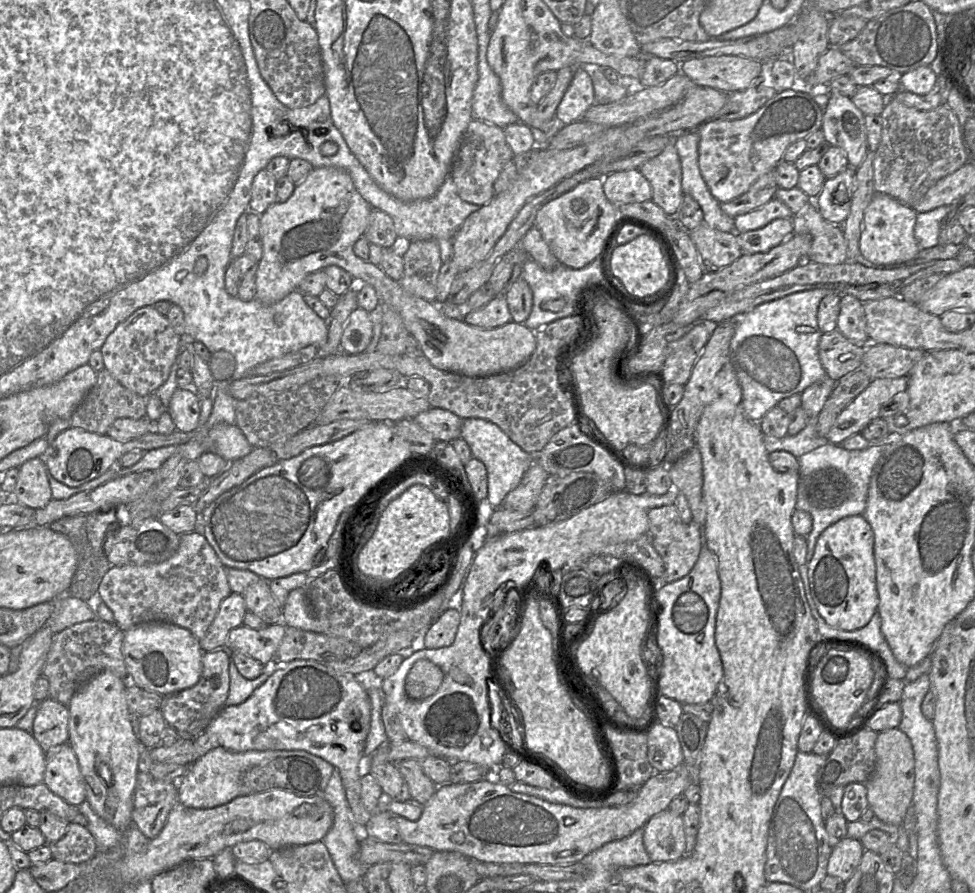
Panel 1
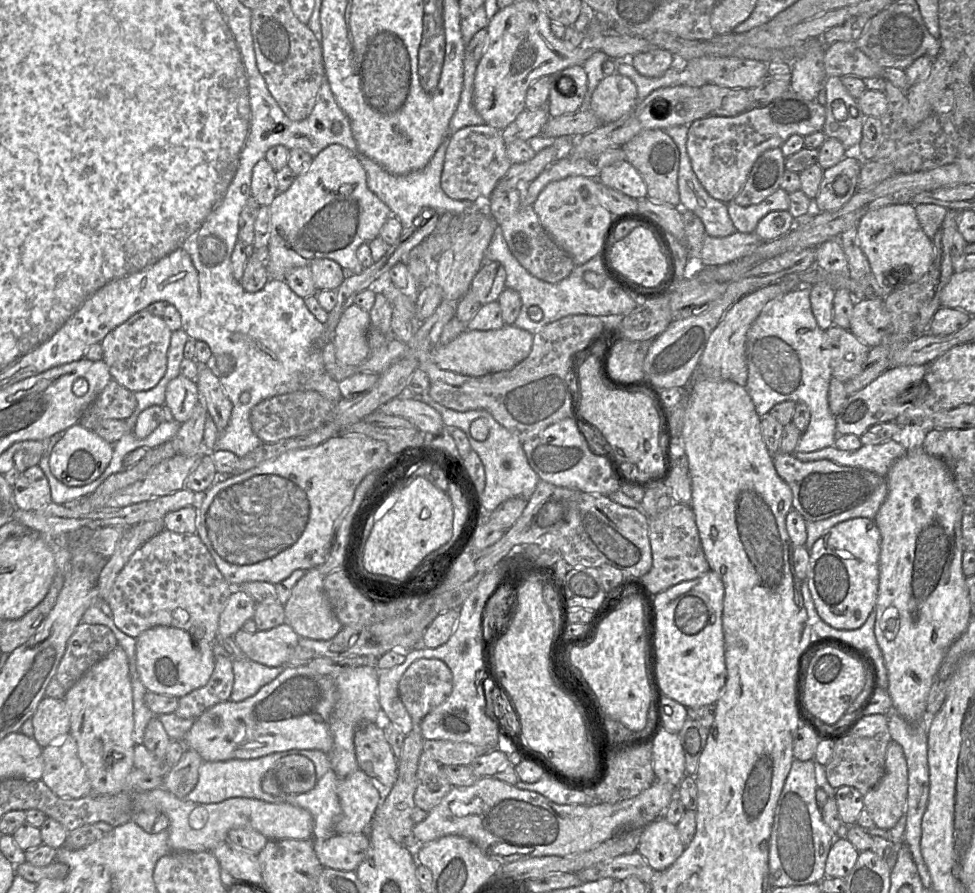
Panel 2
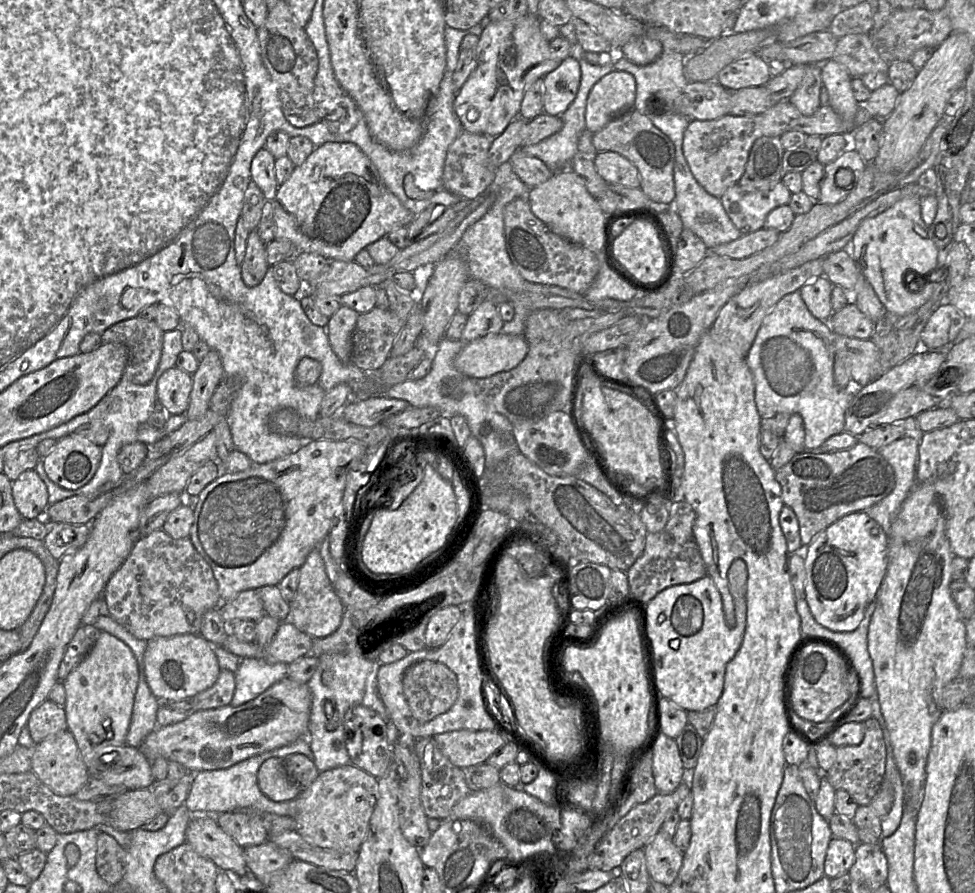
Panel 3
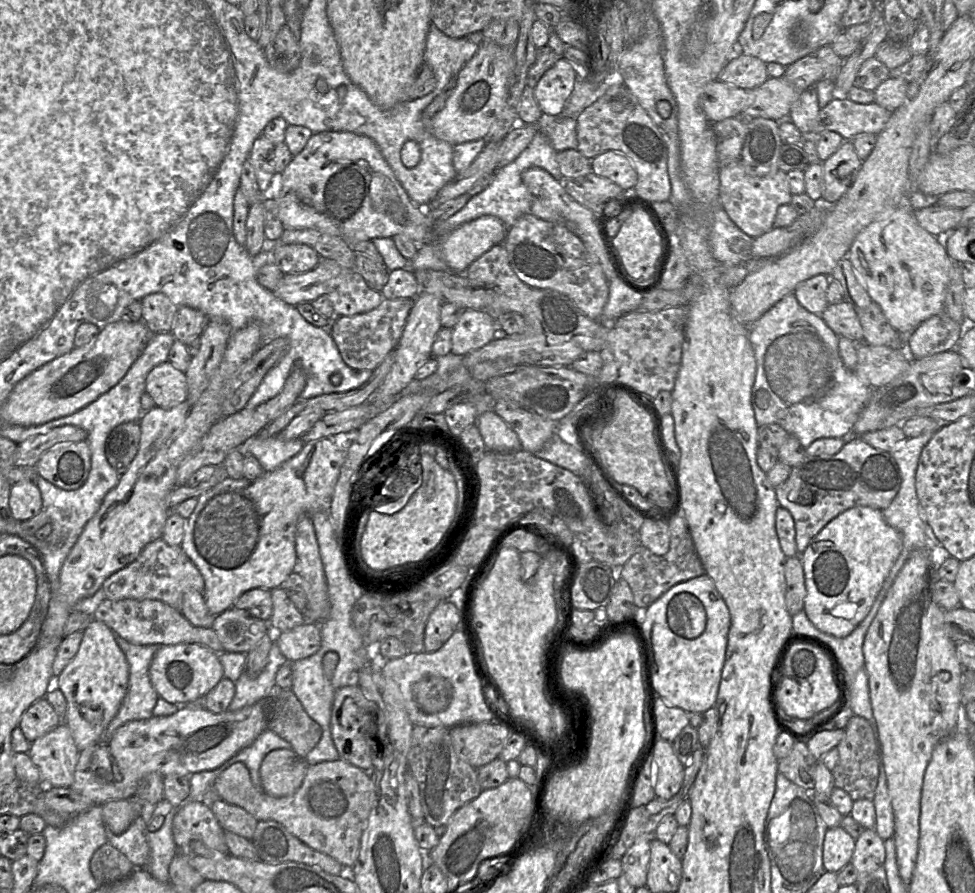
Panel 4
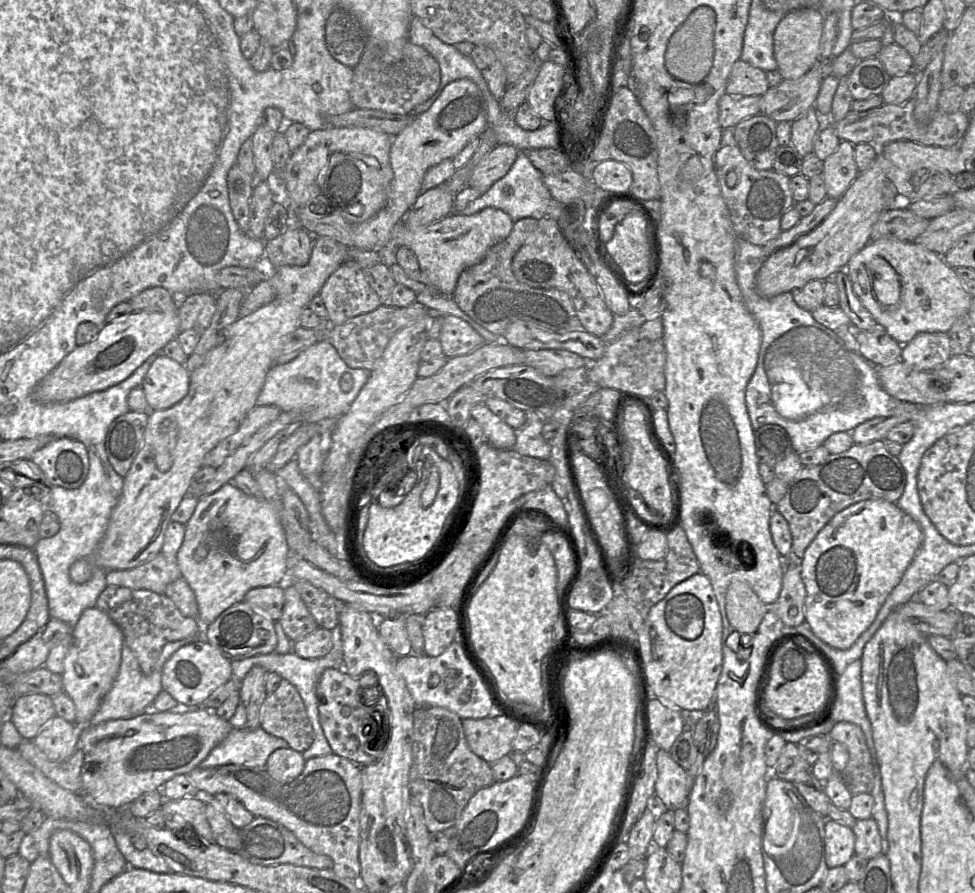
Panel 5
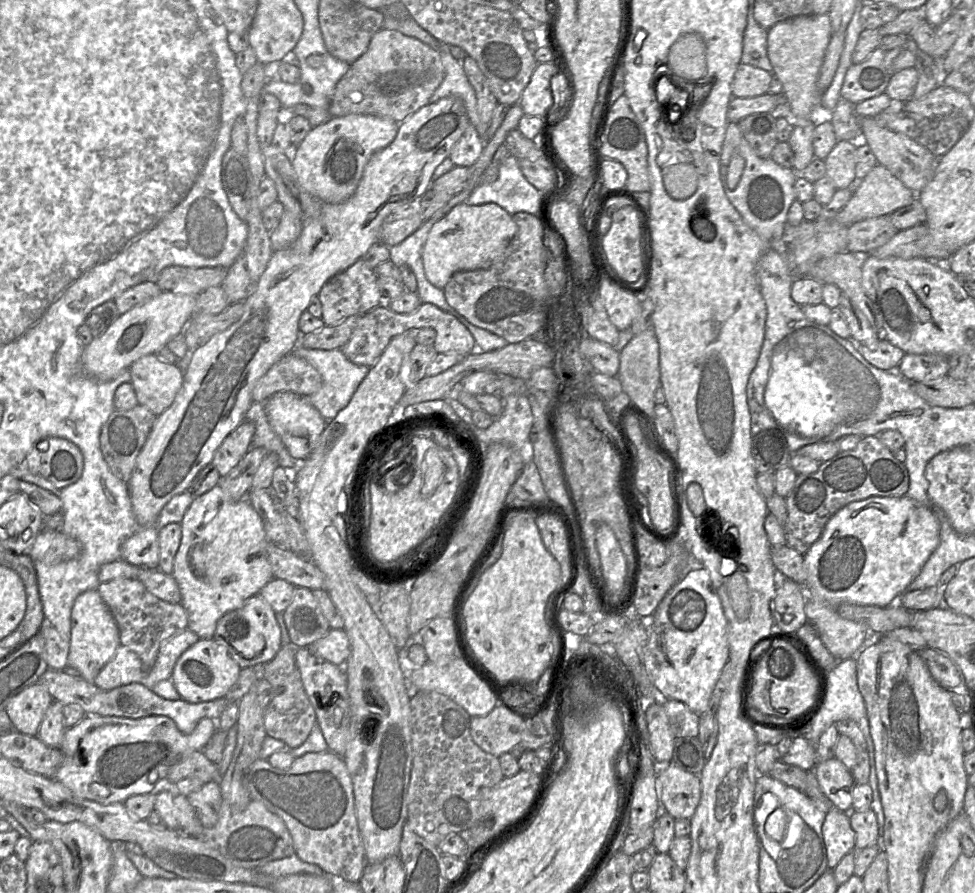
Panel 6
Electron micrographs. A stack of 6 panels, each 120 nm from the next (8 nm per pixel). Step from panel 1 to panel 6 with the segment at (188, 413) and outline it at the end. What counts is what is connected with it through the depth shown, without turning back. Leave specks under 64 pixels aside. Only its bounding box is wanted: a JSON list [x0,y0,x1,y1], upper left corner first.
[128,354,184,416]

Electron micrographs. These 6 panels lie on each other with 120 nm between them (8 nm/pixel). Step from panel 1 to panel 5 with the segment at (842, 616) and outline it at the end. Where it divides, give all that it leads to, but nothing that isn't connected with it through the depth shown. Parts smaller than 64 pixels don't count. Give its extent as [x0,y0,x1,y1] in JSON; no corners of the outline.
[799,500,923,649]

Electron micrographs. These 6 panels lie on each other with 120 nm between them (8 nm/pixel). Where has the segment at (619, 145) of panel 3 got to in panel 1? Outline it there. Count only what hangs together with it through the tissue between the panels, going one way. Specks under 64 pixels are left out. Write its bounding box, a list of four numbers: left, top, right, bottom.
[639,140,683,217]

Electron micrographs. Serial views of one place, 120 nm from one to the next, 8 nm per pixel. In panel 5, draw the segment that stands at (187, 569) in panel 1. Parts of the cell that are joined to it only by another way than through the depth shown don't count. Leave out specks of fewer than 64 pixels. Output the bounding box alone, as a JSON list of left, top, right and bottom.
[107,552,181,594]

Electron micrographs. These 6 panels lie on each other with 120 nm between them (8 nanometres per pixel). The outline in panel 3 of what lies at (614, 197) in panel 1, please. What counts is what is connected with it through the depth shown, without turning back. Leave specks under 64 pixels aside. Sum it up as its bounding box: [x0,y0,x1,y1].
[593,151,640,188]

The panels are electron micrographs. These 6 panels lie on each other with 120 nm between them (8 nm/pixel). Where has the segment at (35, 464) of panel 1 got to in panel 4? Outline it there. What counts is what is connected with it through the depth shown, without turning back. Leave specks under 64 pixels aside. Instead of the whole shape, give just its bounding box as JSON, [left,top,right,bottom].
[9,480,42,521]

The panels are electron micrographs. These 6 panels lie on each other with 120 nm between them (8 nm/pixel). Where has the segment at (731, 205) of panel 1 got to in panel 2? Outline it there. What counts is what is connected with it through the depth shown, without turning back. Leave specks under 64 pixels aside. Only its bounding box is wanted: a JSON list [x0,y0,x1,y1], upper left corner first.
[732,148,785,206]

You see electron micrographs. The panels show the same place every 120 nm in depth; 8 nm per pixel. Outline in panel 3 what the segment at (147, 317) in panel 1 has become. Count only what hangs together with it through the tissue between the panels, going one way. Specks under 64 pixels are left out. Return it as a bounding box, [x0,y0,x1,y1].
[101,316,164,385]

